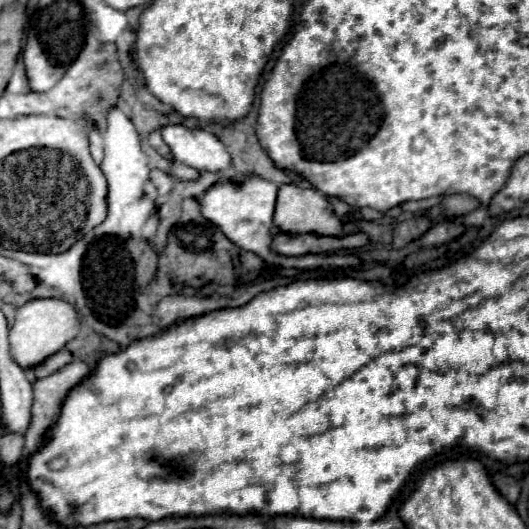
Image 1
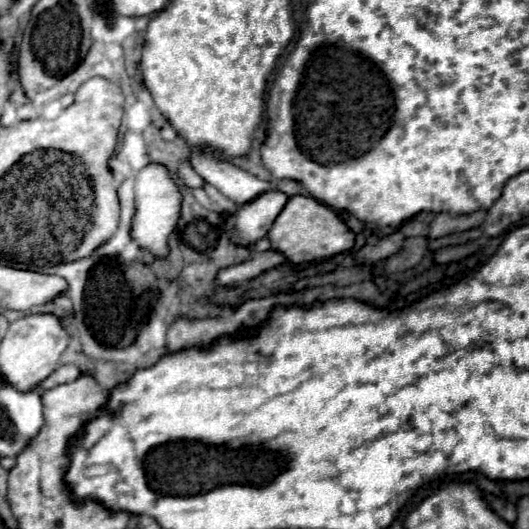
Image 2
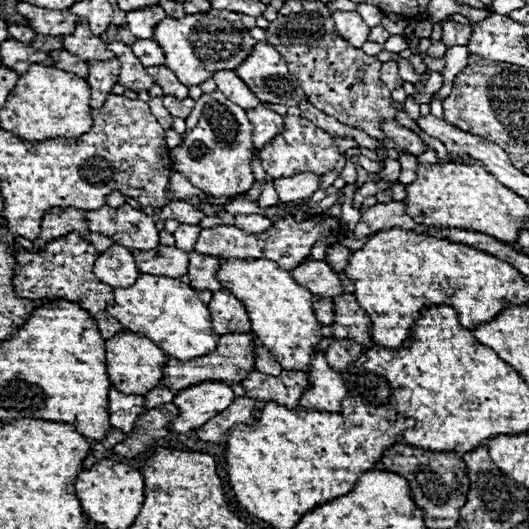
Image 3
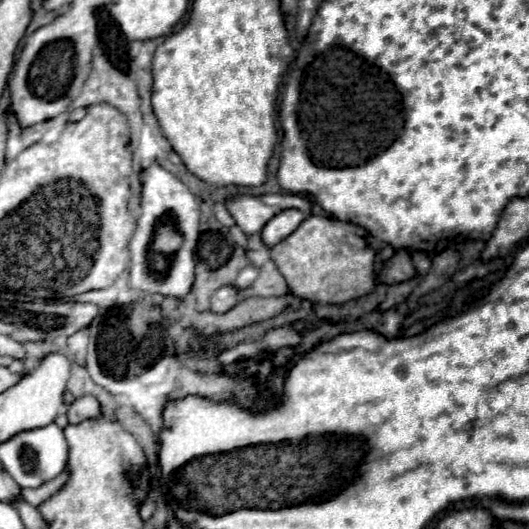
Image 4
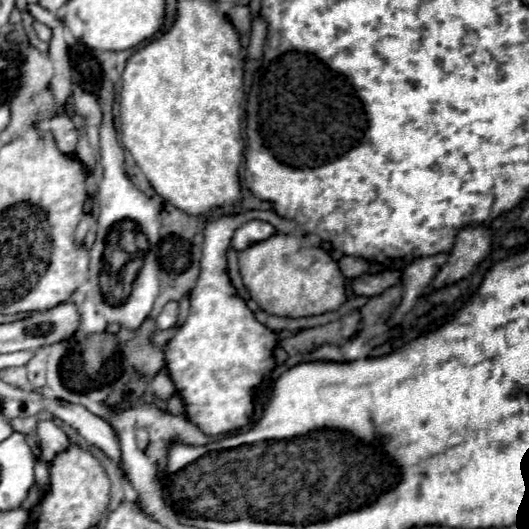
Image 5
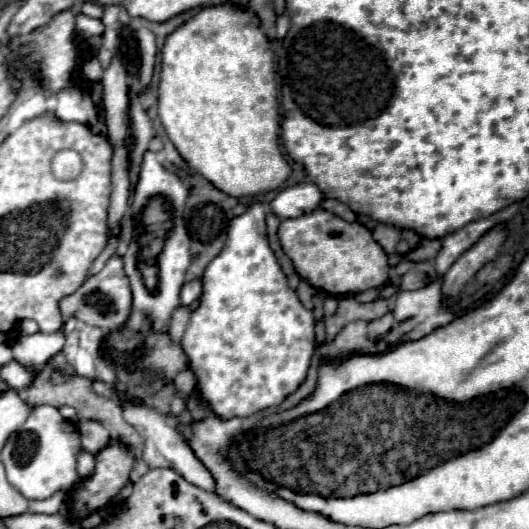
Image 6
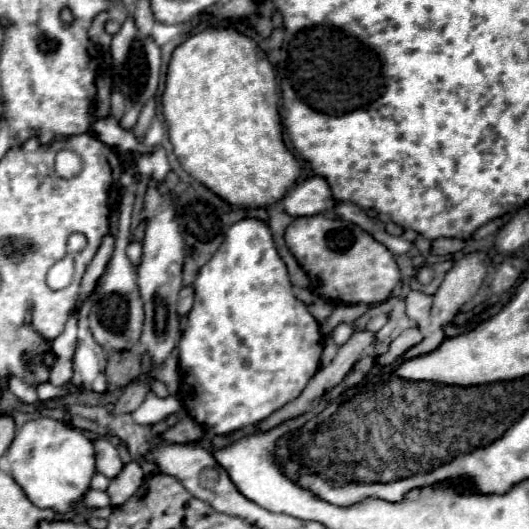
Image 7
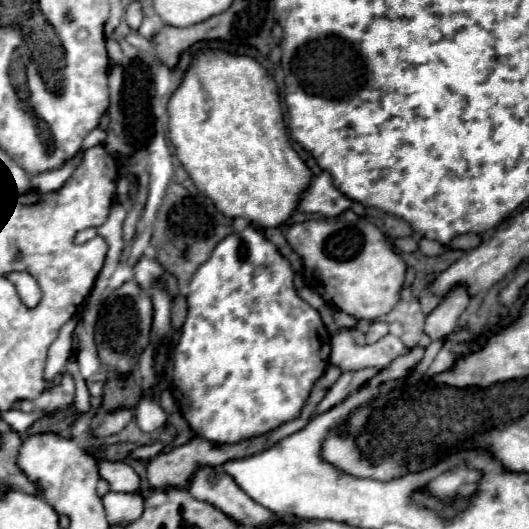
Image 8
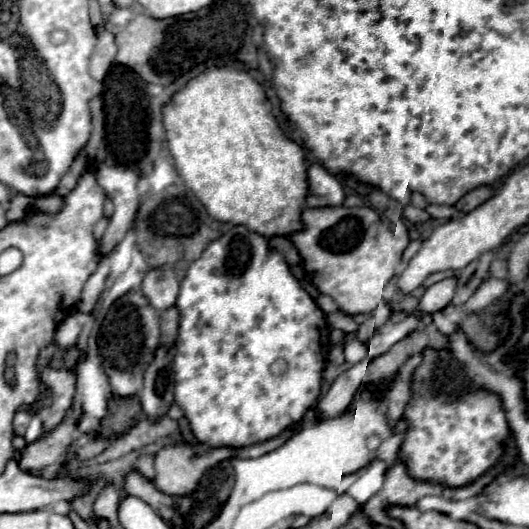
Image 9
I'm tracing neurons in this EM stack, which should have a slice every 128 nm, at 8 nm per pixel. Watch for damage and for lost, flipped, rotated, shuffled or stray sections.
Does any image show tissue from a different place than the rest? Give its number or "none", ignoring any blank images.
3

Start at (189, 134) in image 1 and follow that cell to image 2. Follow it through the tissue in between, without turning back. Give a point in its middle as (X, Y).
(242, 188)

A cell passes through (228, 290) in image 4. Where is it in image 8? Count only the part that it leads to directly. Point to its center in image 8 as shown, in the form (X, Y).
(179, 311)

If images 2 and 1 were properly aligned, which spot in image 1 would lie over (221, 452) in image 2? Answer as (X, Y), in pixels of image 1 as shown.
(223, 447)

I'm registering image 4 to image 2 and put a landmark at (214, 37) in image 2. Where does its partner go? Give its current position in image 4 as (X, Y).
(217, 54)

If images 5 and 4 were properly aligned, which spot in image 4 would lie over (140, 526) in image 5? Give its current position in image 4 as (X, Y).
(185, 518)

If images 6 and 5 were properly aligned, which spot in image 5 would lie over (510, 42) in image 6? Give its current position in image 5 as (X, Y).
(478, 72)

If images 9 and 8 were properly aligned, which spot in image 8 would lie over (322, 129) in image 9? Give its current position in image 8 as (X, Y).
(336, 141)

